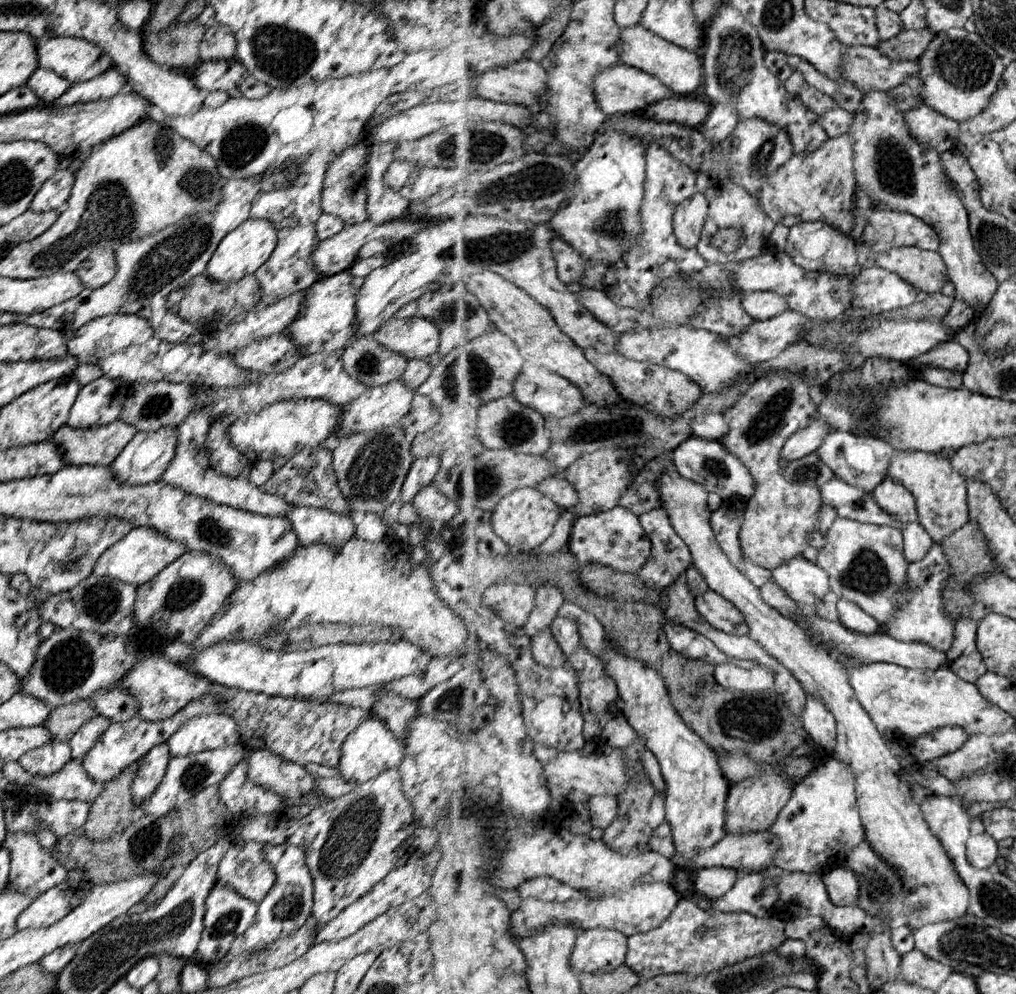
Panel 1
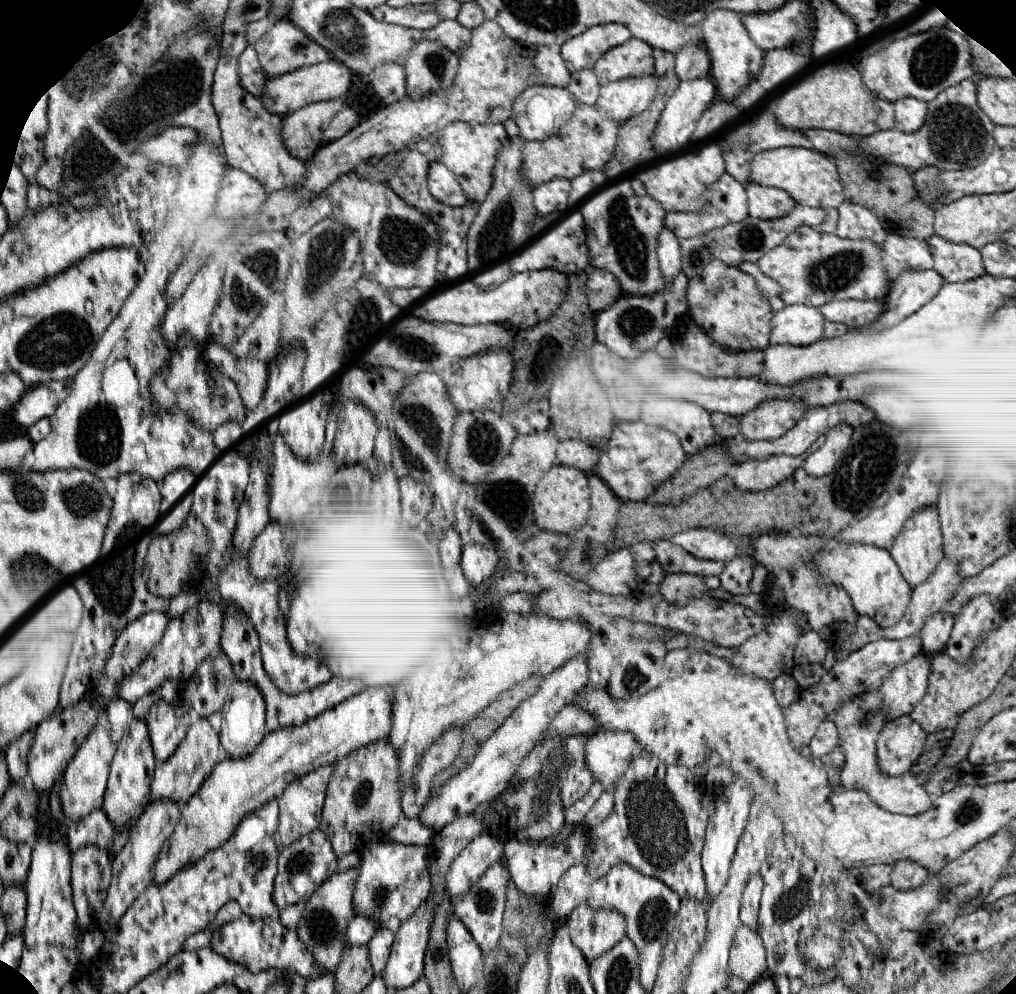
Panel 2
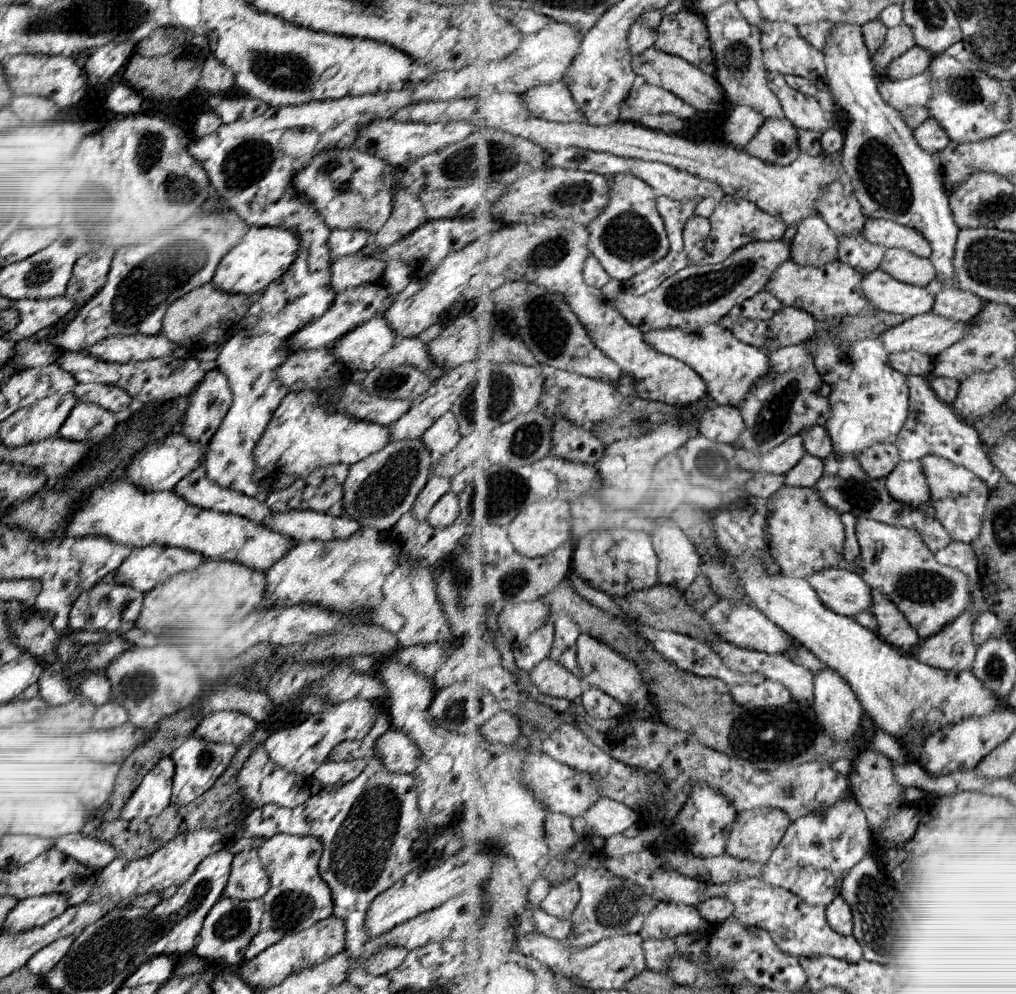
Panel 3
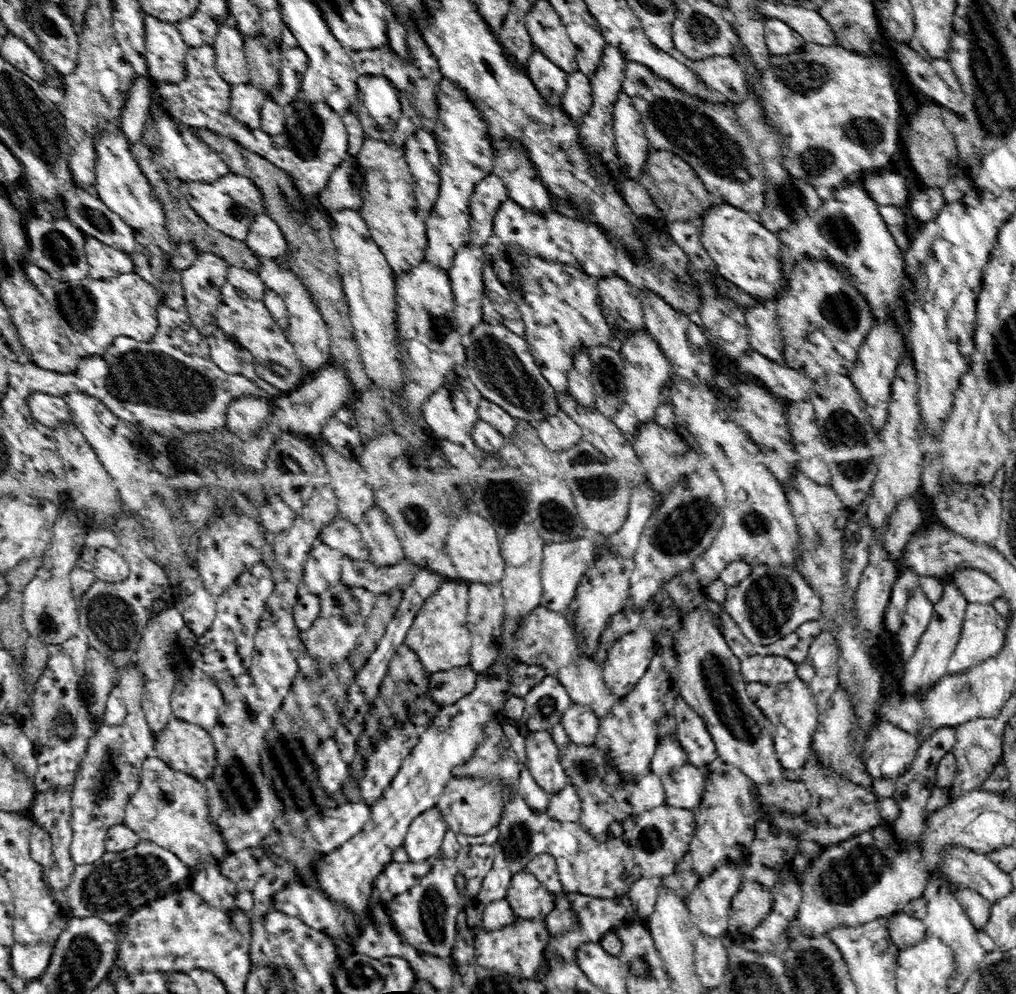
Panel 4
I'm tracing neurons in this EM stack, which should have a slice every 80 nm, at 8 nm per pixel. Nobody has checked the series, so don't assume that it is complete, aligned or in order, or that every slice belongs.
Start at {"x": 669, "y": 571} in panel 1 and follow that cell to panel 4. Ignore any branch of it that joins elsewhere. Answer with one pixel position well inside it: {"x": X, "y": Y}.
{"x": 446, "y": 689}

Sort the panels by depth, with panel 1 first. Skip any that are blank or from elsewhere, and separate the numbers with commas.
1, 2, 3, 4

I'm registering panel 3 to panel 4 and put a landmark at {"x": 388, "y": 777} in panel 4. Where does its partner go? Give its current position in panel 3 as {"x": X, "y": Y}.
{"x": 781, "y": 633}

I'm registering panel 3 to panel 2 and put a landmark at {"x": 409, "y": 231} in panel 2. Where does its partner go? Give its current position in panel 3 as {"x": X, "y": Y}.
{"x": 640, "y": 233}

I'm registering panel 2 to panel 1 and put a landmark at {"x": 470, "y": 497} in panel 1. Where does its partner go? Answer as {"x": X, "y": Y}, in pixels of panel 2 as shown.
{"x": 503, "y": 531}

